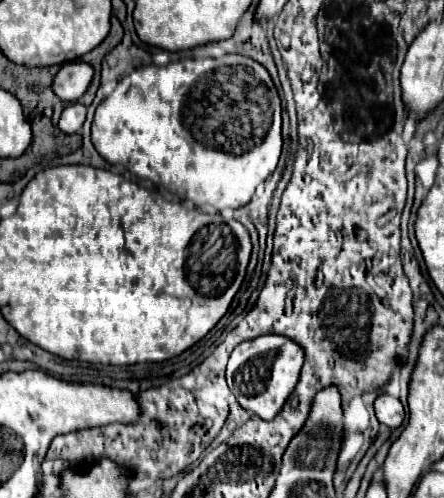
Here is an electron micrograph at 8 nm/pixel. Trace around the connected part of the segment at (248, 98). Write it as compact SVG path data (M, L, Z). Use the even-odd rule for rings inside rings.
M225 54L221 58L189 58L189 60L181 60L181 62L171 62L167 66L141 66L135 72L131 72L129 76L125 76L117 88L113 90L111 96L107 96L101 104L99 104L94 118L93 126L91 126L91 138L93 138L93 146L95 150L109 162L109 164L121 164L125 166L130 173L139 179L150 180L154 184L165 186L169 192L179 194L181 198L191 200L197 206L209 204L217 210L223 208L241 208L245 206L257 184L263 182L267 176L271 176L271 172L275 170L279 156L281 156L281 100L279 94L273 86L273 80L269 76L269 72L255 60L247 58L247 56L239 56L239 54Z

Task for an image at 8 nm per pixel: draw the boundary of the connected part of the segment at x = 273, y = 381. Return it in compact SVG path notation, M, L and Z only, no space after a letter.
M259 336L249 342L241 342L229 356L227 364L227 384L237 396L237 402L247 412L261 416L263 420L273 420L283 408L285 400L297 386L297 378L303 364L301 346L285 336Z

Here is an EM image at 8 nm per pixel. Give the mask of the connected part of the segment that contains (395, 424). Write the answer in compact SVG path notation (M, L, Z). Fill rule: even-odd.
M379 394L375 400L375 416L381 424L389 428L399 428L405 418L405 410L399 398L389 394Z

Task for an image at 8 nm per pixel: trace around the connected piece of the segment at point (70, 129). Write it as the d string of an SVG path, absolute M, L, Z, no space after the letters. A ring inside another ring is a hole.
M75 102L67 106L59 118L59 130L65 134L75 134L85 122L85 106Z

